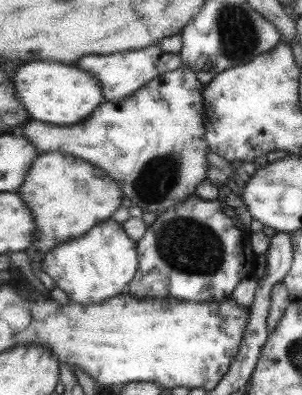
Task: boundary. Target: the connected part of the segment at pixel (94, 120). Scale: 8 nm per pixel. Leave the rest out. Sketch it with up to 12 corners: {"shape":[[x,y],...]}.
{"shape":[[158,74],[86,120],[29,120],[156,216],[210,172],[203,86]]}

